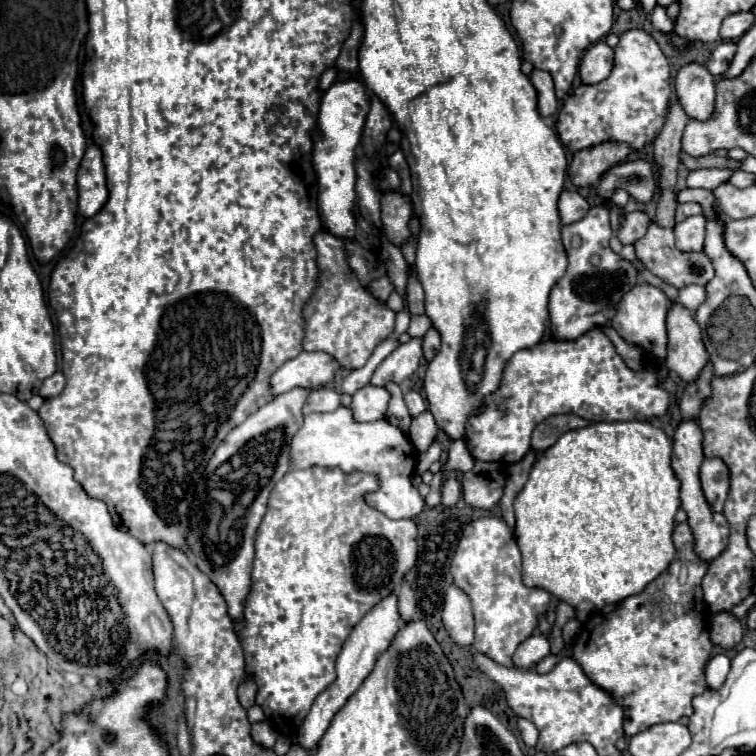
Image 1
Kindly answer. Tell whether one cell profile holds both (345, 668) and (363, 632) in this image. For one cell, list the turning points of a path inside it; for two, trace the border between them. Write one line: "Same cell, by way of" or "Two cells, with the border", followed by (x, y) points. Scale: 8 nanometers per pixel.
Same cell, by way of (355, 650)

